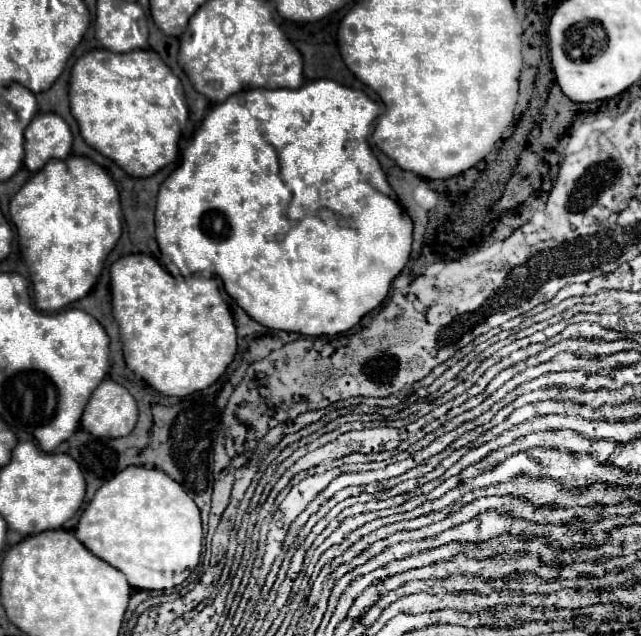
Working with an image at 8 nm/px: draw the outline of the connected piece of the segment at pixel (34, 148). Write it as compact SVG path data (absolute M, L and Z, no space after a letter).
M37 114L25 128L25 166L37 172L47 160L65 160L71 154L71 130L57 114Z

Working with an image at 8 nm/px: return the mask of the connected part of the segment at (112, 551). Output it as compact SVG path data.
M129 466L105 482L85 508L75 536L89 552L127 576L137 590L179 586L199 564L203 532L199 508L165 472Z

